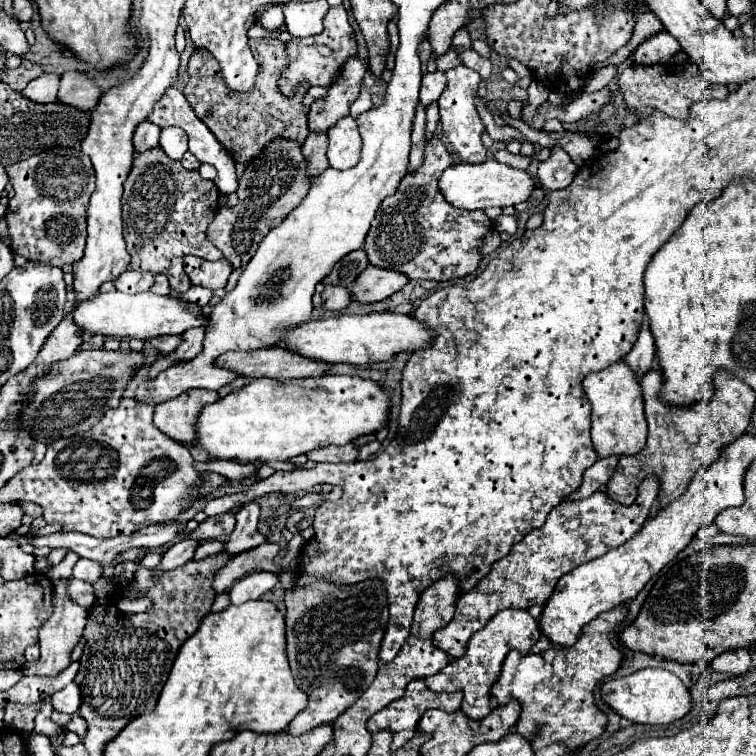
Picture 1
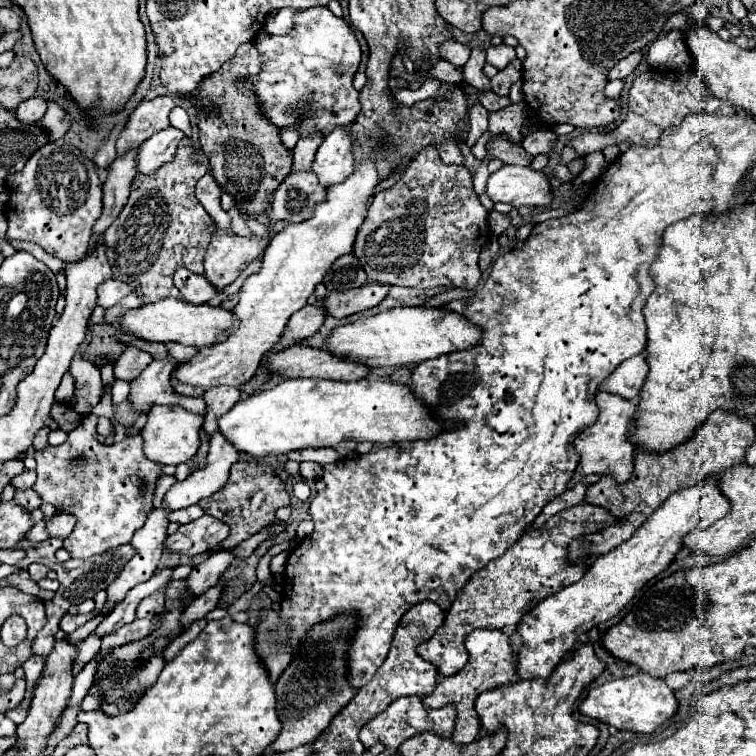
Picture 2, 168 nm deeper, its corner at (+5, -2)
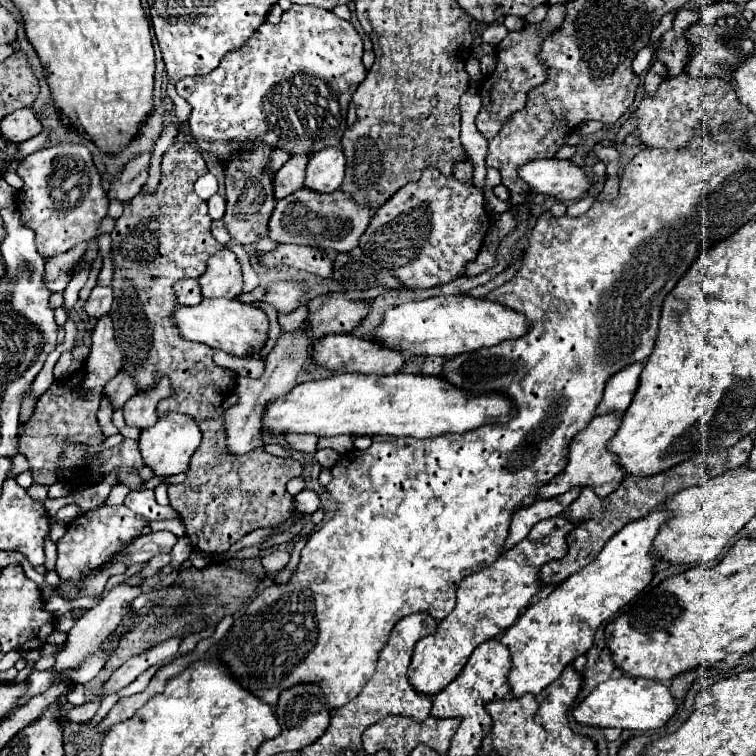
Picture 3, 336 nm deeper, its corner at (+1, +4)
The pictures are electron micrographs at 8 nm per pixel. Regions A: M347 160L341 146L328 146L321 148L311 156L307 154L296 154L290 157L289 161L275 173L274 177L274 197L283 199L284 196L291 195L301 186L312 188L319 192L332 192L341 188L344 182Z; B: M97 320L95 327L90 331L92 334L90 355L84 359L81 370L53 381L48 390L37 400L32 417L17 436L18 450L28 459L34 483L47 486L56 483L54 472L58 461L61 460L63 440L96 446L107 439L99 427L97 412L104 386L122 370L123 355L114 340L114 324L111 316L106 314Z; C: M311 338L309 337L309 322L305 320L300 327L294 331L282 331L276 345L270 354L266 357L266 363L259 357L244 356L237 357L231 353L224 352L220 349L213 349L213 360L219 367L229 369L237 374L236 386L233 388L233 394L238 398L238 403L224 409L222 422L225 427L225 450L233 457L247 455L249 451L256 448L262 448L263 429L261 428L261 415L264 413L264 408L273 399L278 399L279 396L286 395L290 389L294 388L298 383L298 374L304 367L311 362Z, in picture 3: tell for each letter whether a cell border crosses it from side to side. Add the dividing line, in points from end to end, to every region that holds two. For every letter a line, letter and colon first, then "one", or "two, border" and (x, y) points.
A: two, border (310, 156), (305, 167), (304, 185)
B: one
C: two, border (265, 364), (260, 375), (256, 378), (246, 375), (237, 376)

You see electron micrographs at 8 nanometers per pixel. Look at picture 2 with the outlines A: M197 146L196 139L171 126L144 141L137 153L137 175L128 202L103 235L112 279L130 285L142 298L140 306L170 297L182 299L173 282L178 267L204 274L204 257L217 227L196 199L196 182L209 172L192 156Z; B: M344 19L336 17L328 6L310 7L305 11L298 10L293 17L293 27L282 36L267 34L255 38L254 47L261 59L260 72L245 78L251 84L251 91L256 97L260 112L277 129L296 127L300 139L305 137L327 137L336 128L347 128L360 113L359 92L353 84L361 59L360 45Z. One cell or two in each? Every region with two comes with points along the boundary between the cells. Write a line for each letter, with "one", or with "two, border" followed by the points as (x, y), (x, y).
A: two, border (184, 135), (177, 145), (176, 155), (171, 160), (162, 164), (151, 175), (137, 174)
B: one

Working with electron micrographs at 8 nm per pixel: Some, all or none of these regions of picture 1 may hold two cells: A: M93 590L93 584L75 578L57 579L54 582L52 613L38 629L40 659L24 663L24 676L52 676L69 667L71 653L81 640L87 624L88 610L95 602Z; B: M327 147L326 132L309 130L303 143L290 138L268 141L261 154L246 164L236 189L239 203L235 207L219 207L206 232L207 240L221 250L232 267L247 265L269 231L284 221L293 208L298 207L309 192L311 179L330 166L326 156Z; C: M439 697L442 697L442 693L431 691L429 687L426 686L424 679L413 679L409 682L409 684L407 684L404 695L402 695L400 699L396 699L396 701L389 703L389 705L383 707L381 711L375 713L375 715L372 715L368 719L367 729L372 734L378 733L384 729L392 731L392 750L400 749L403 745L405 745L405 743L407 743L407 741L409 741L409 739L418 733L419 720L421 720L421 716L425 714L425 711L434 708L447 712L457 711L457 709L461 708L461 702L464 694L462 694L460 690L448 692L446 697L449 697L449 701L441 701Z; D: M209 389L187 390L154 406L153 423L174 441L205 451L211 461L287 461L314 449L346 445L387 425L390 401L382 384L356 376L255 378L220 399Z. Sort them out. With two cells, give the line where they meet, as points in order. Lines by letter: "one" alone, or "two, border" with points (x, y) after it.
A: two, border (71, 578), (67, 585), (67, 593), (78, 604), (88, 609)
B: two, border (302, 143), (301, 152), (307, 164), (306, 171), (311, 178)
C: one
D: two, border (219, 399), (207, 403), (196, 414), (193, 426), (194, 439), (187, 445)

